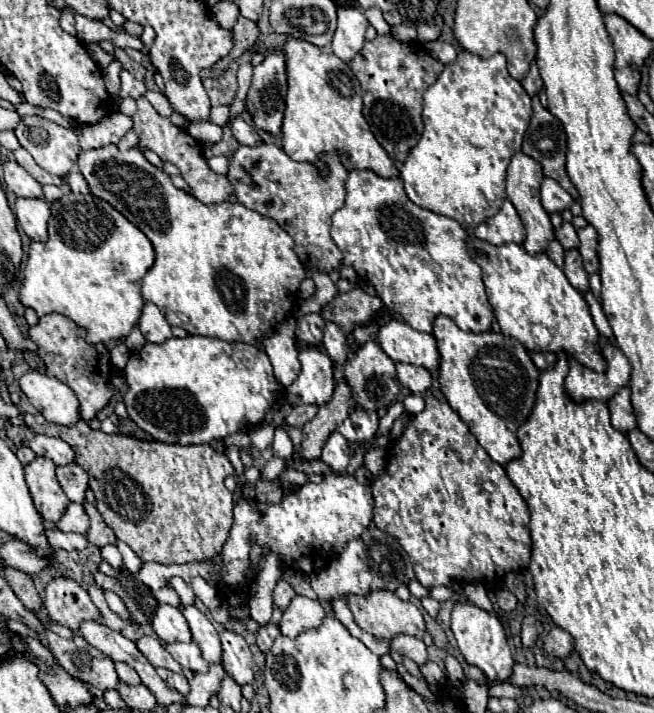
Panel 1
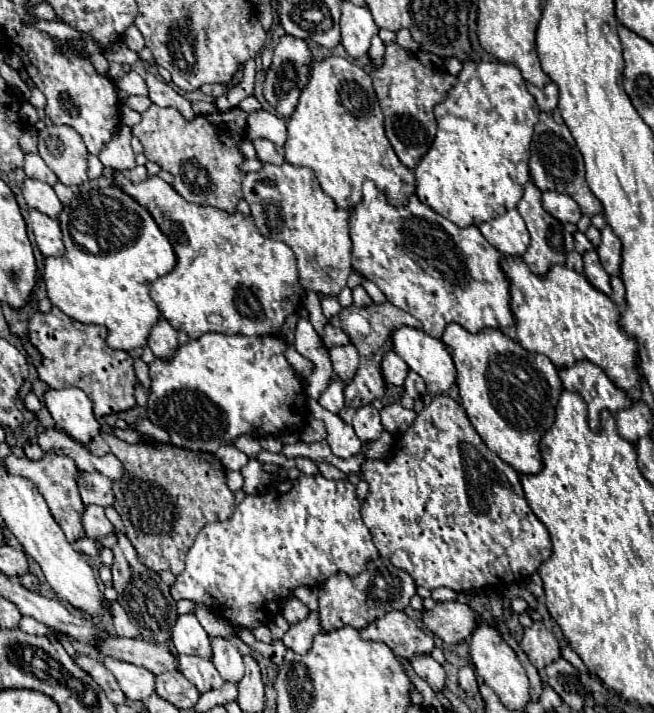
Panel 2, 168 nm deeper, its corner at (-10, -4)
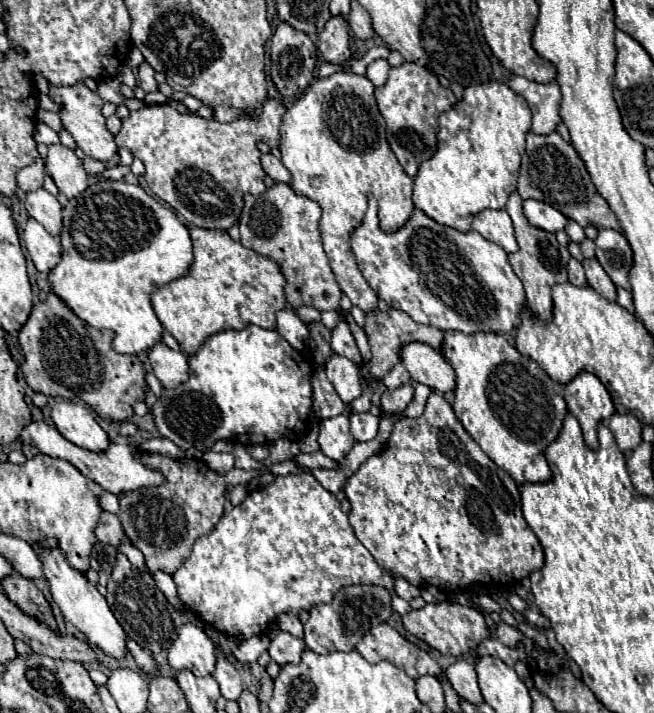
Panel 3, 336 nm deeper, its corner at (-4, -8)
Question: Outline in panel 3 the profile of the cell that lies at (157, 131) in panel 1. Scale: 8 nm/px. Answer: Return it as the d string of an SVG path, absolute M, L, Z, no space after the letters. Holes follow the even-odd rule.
M268 99L256 121L242 117L232 123L218 123L198 115L182 115L166 103L146 105L138 111L130 111L114 141L144 163L148 187L162 201L172 205L188 225L228 231L240 219L244 195L260 195L266 191L266 173L260 165L262 153L256 143L262 141L270 147L280 145L284 113L286 105L280 99Z

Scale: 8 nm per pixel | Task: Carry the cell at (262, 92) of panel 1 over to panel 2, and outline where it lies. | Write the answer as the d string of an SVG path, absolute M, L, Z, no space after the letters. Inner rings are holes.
M284 35L280 39L280 43L274 49L274 57L272 57L272 65L266 71L266 79L264 79L264 99L270 107L270 111L274 111L280 119L288 121L290 115L294 113L296 105L298 105L298 97L300 97L300 89L306 85L308 79L308 69L312 63L312 55L308 51L308 45L304 39L294 39L292 35Z

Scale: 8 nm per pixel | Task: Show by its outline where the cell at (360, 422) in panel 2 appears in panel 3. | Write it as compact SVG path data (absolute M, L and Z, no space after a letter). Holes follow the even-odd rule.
M354 413L350 415L350 431L356 441L370 441L378 433L378 421L372 413Z

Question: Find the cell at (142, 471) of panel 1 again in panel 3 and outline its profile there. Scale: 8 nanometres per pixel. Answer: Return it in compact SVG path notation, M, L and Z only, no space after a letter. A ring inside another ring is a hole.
M142 453L140 459L144 465L160 469L166 475L166 483L150 487L148 493L142 489L122 495L118 517L132 545L144 553L150 573L174 573L190 557L194 541L210 533L220 521L226 503L226 481L202 459L170 459L156 453Z

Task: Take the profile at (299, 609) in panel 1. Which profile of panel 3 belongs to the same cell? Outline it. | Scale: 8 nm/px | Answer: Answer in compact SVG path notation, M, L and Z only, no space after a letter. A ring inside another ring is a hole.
M280 631L280 633L272 639L268 653L270 653L272 661L276 661L280 667L286 665L286 663L296 665L296 663L300 663L300 655L302 655L304 647L306 647L306 645L304 645L302 639L296 639L296 637L288 635L286 631Z

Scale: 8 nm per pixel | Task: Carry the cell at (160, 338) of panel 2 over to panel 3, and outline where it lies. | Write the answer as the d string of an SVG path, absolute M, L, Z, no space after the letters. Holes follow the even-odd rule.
M158 343L148 351L148 357L152 371L162 383L162 387L174 389L188 381L188 357L182 351L172 351L164 343Z

